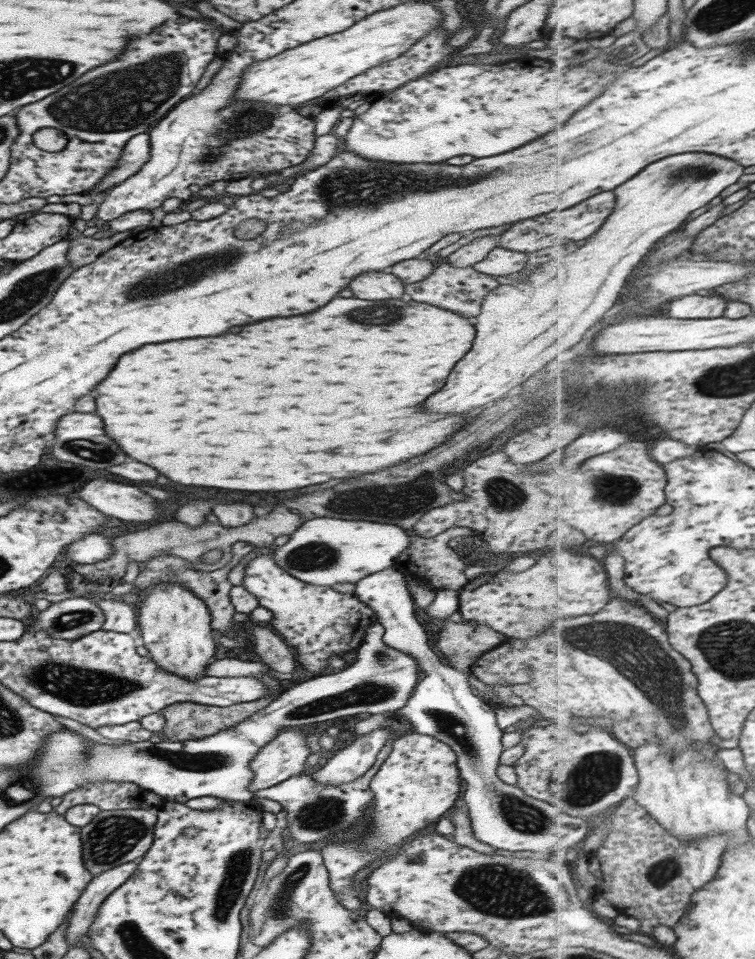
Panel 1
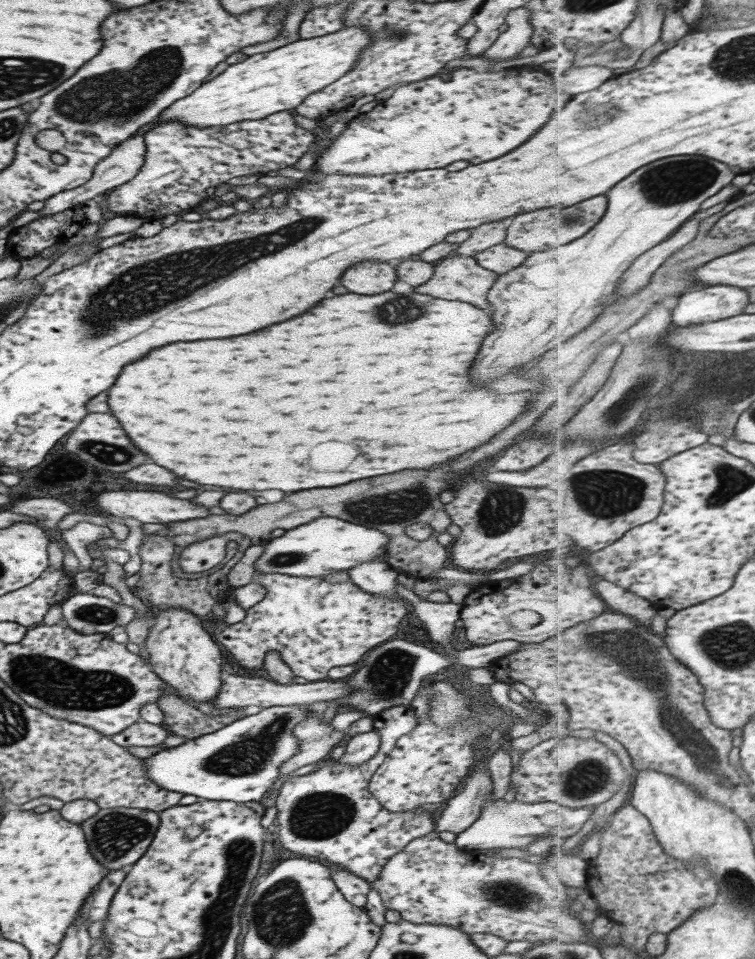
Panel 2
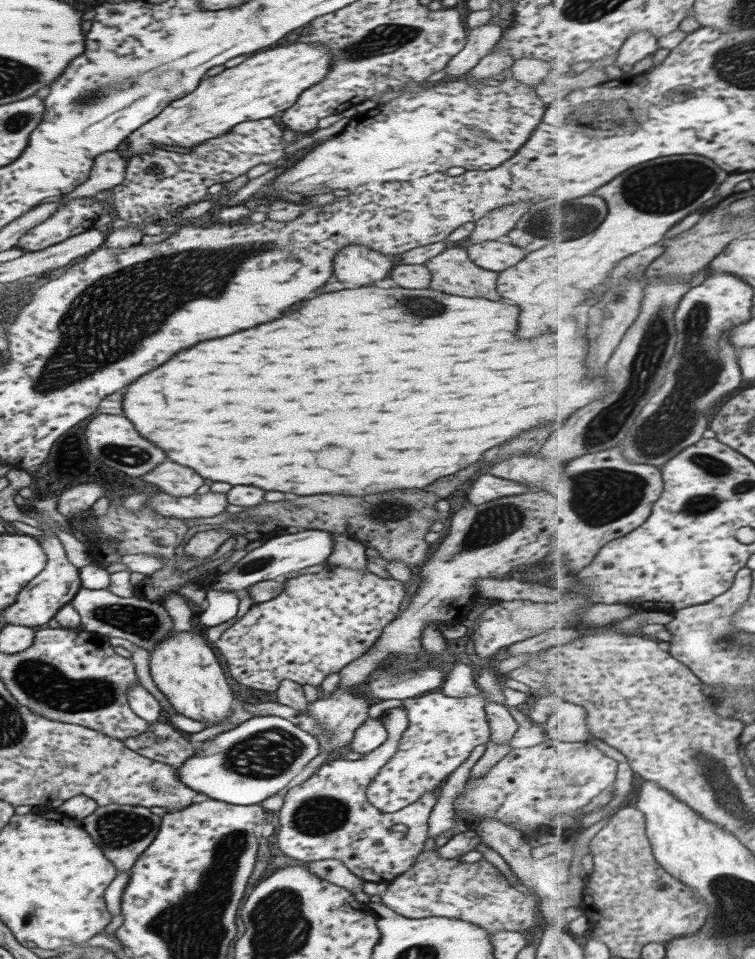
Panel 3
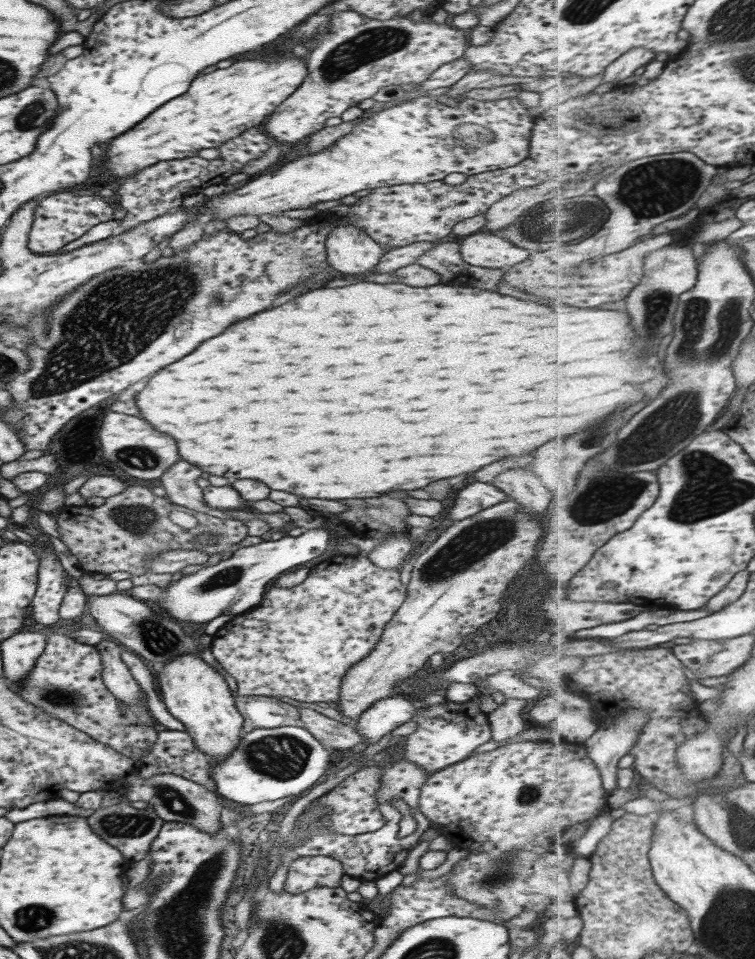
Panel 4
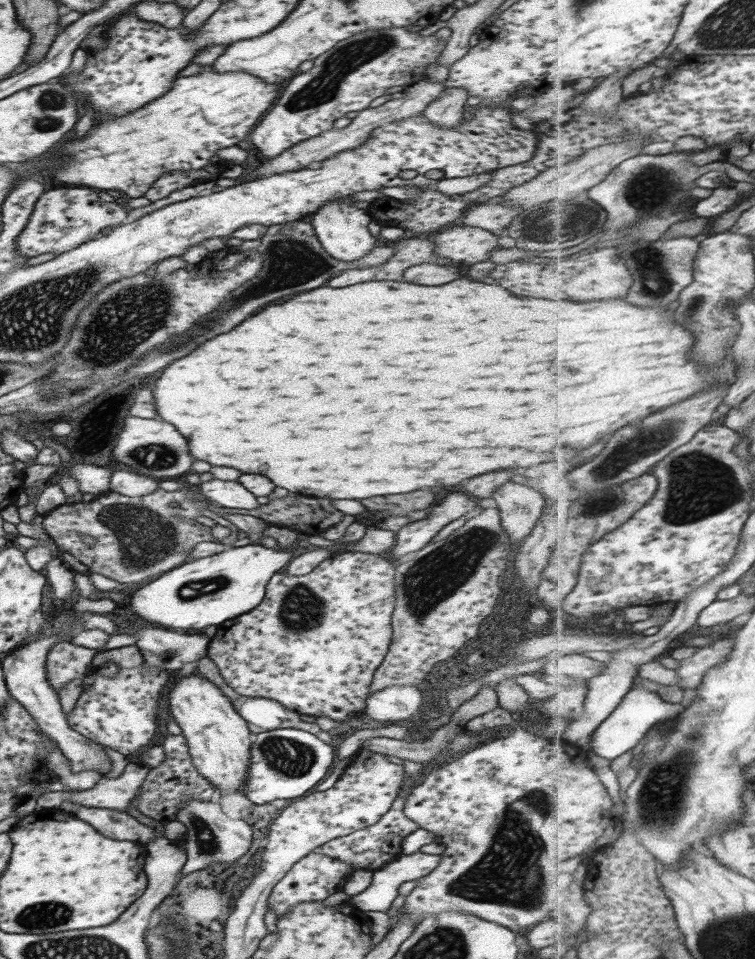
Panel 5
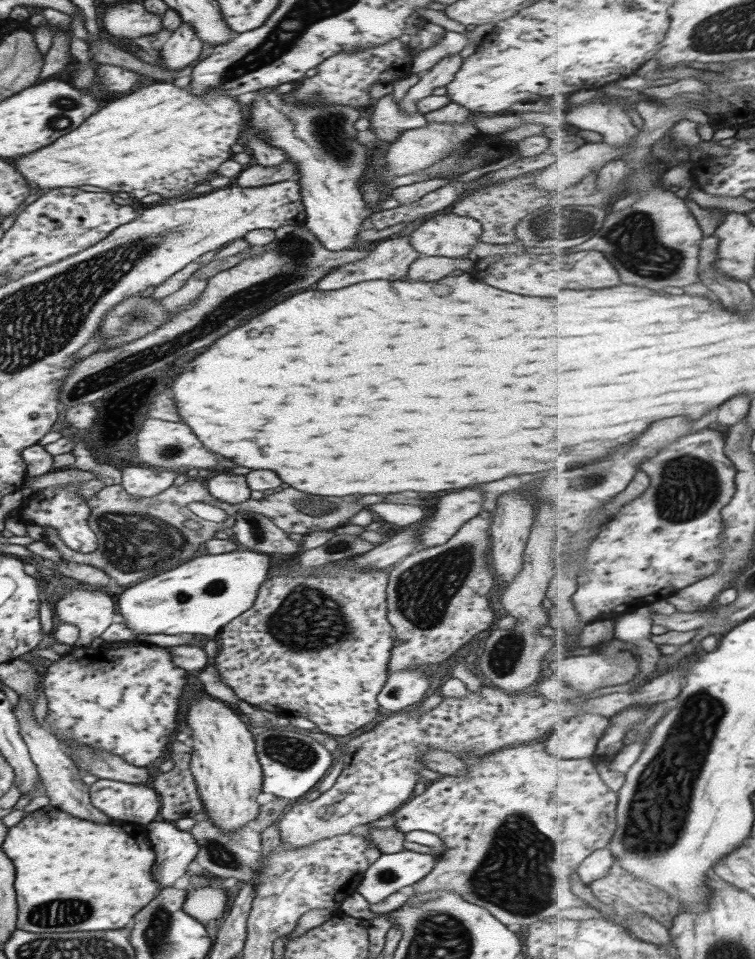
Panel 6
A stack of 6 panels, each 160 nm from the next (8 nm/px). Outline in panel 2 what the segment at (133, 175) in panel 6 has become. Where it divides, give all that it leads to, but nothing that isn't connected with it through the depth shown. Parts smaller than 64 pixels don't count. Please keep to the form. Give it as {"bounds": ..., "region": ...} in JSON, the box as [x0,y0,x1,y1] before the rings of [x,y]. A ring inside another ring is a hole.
{"bounds":[159,26,369,128],"region":[[[351,26],[329,35],[297,40],[271,52],[253,54],[243,62],[228,65],[189,96],[172,102],[161,112],[159,123],[178,120],[192,127],[205,128],[262,119],[274,112],[293,109],[305,97],[325,89],[349,72],[369,43],[369,32]]]}

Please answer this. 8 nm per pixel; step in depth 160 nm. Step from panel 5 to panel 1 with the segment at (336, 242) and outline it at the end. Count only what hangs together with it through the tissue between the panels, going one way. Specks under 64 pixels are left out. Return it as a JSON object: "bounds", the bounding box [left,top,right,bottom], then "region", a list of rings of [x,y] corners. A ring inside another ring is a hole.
{"bounds":[349,272,403,300],"region":[[[367,272],[361,276],[355,276],[349,282],[349,290],[355,298],[361,300],[387,300],[387,298],[399,298],[403,292],[403,284],[383,272]]]}

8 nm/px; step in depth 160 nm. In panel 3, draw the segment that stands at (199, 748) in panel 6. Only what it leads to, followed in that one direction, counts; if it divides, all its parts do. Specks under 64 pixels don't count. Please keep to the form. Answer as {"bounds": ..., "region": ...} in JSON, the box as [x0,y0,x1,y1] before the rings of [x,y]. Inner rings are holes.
{"bounds":[148,631,235,727],"region":[[[171,631],[165,640],[161,640],[149,652],[148,669],[155,686],[165,695],[175,713],[204,722],[208,727],[222,723],[232,713],[235,692],[229,689],[221,666],[211,648],[205,644],[206,641],[197,633]]]}

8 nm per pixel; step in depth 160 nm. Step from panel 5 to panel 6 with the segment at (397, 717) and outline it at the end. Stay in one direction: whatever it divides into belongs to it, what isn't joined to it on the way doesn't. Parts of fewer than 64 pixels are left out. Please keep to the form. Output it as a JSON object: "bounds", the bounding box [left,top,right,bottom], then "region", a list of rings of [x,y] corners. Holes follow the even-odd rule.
{"bounds":[376,667,429,714],"region":[[[423,667],[389,673],[377,693],[376,703],[384,714],[406,710],[418,705],[425,698],[428,688],[429,671]]]}

